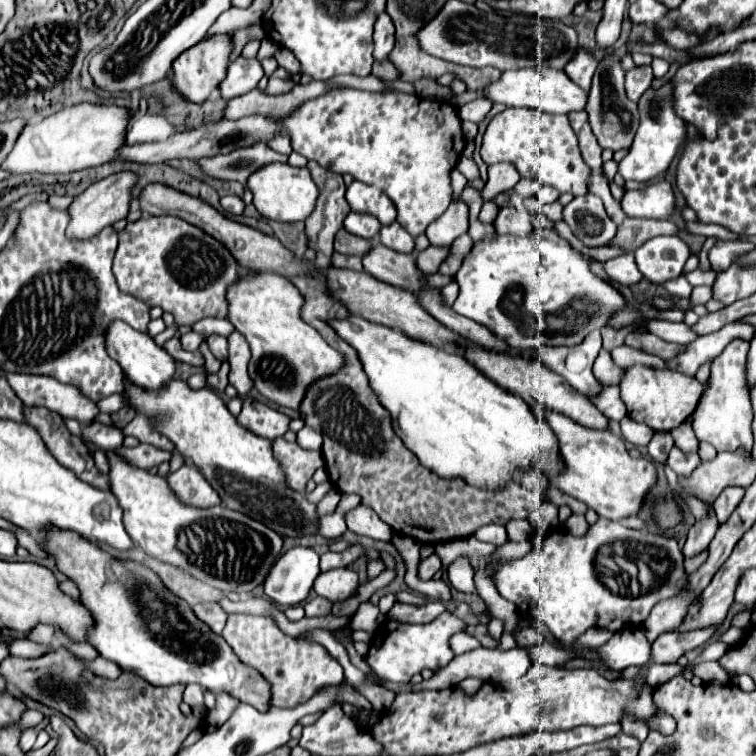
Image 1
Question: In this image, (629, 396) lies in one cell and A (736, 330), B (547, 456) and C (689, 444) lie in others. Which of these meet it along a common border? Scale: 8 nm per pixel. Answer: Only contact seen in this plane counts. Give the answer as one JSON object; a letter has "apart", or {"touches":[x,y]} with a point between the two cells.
{"A":{"touches":[682,372]},"B":"apart","C":{"touches":[677,426]}}

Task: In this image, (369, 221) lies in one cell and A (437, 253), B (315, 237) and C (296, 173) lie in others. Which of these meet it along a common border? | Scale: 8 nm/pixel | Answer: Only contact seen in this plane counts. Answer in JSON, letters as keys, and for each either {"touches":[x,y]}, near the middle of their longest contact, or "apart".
{"A":"apart","B":{"touches":[344,219]},"C":"apart"}

